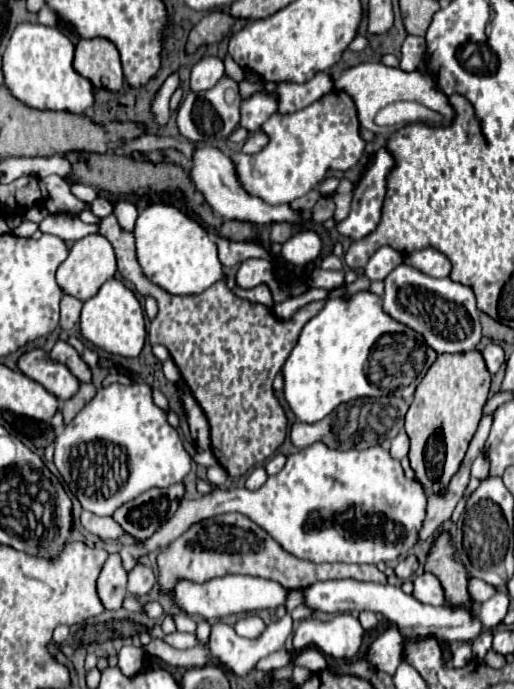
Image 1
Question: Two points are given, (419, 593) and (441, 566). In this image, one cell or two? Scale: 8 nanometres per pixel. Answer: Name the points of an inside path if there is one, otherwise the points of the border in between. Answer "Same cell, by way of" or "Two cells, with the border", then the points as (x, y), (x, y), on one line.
Two cells, with the border (423, 571), (427, 570), (428, 572), (433, 572), (440, 579), (440, 582), (442, 583), (442, 586), (445, 590), (445, 599), (447, 600), (447, 605)

